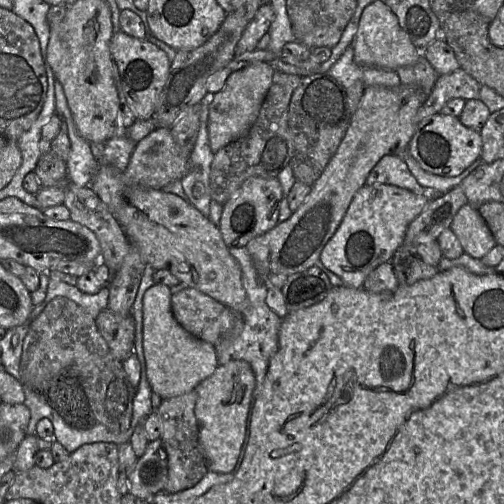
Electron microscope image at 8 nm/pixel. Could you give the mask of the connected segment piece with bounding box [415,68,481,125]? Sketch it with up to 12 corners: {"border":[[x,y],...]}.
{"border":[[463,69],[440,75],[415,124],[440,114],[452,99],[479,97]]}

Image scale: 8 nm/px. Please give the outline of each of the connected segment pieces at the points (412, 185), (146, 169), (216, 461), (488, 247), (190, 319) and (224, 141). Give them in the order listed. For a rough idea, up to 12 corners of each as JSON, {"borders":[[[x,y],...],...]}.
{"borders":[[[382,157],[368,175],[366,185],[405,188],[418,195],[426,189],[403,159]],[[169,128],[136,143],[124,173],[162,189],[187,174],[190,154]],[[231,360],[194,389],[208,471],[235,468],[255,376]],[[470,204],[450,228],[463,251],[482,259],[497,245]],[[186,287],[171,296],[176,321],[215,345],[234,326],[223,303]],[[270,63],[230,74],[208,106],[213,153],[248,134],[272,84]]]}

